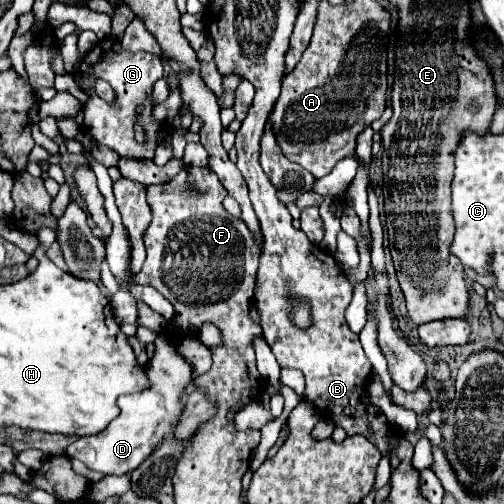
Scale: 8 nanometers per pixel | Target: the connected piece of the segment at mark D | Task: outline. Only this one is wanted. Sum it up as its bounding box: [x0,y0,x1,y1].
[66,334,192,476]

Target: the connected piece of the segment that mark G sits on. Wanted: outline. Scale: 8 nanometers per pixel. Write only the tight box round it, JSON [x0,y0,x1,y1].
[78,38,166,160]

